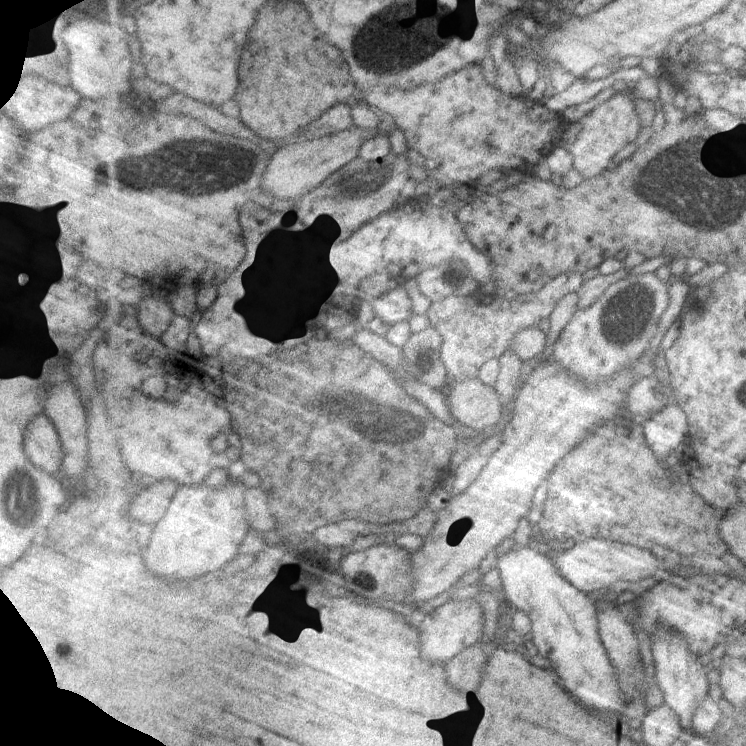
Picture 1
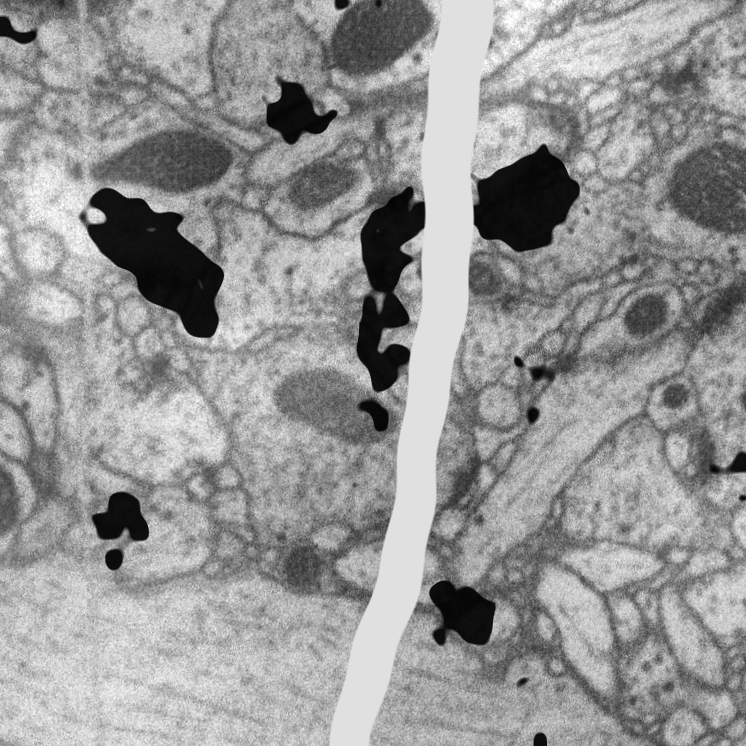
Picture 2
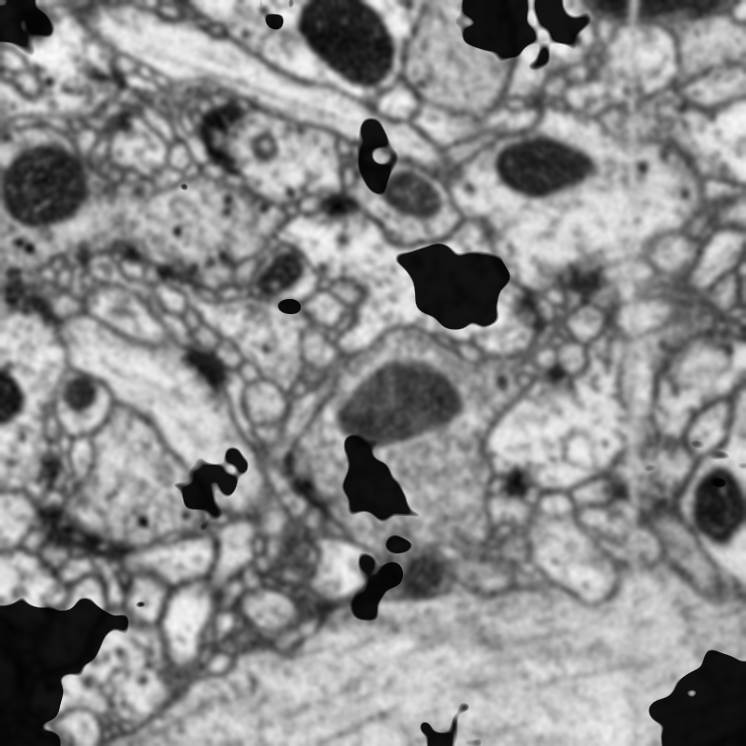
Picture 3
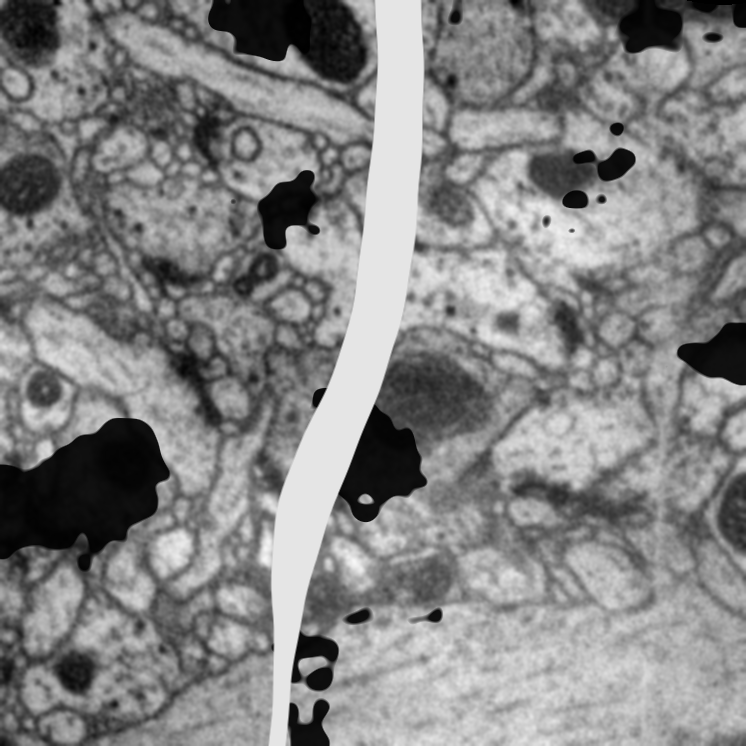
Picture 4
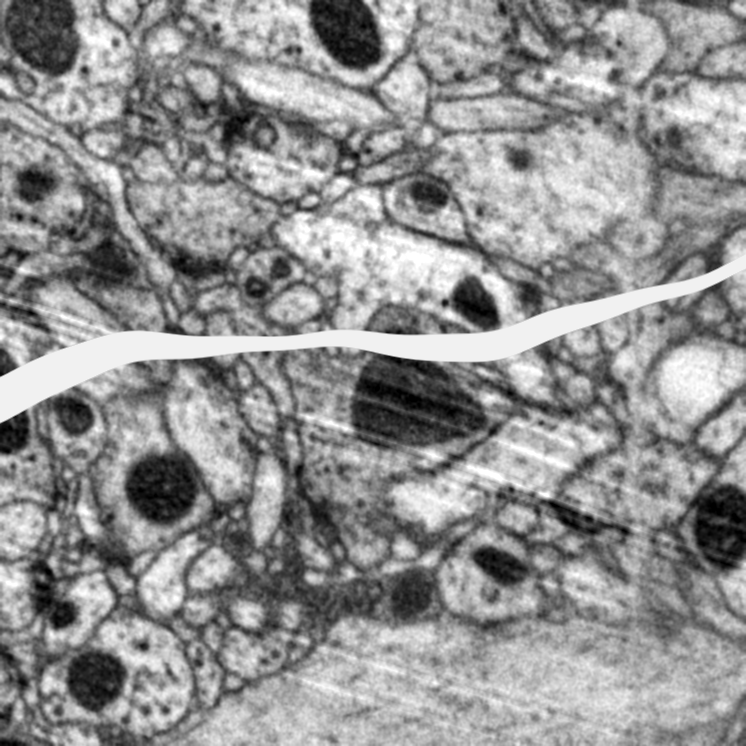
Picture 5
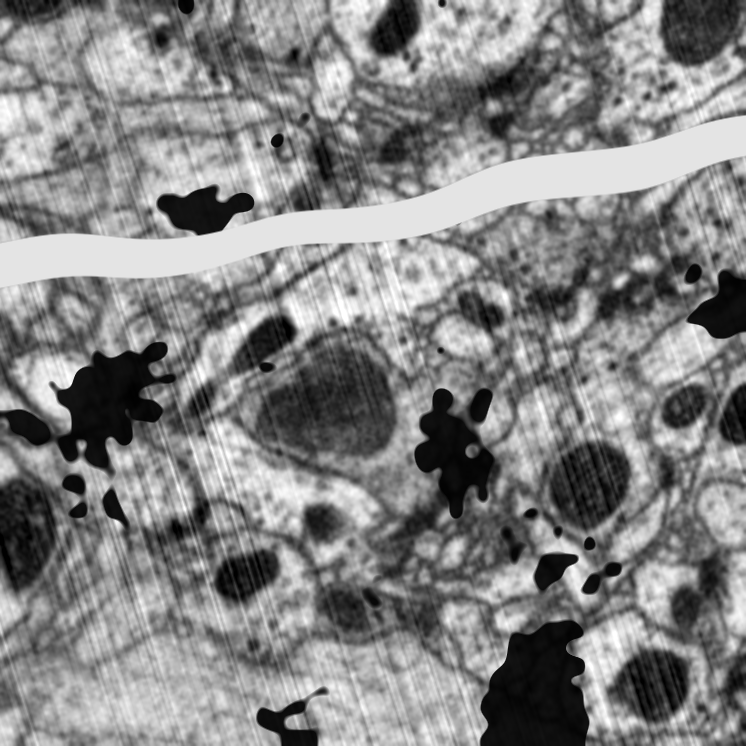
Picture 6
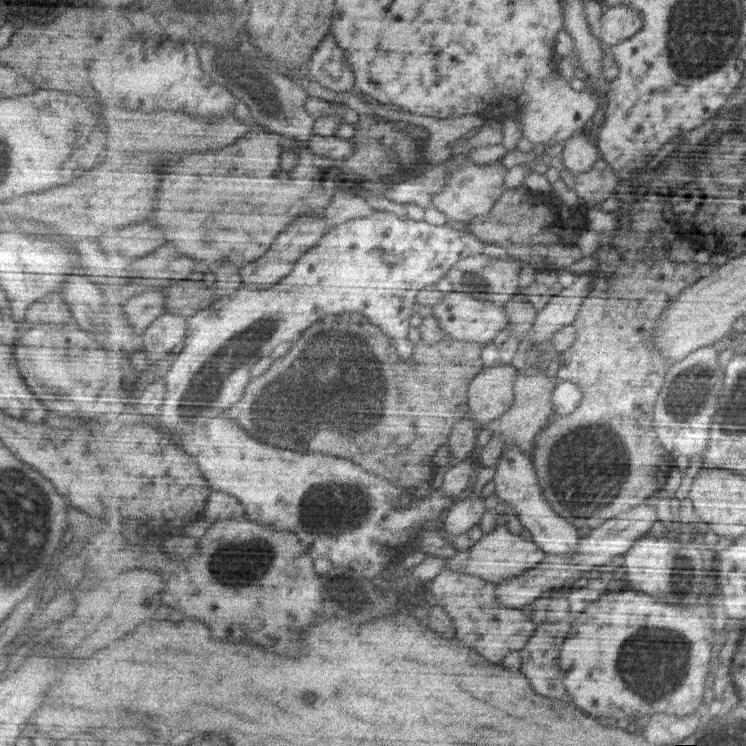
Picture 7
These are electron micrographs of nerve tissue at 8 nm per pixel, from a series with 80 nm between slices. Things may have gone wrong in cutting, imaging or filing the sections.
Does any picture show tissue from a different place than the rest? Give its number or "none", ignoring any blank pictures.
none

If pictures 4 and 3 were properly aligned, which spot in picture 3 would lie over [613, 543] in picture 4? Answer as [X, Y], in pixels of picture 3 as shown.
[590, 539]

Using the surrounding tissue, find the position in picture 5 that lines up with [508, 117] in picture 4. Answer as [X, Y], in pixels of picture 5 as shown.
[484, 104]

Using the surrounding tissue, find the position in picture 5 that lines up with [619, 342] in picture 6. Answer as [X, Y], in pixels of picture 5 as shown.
[127, 307]

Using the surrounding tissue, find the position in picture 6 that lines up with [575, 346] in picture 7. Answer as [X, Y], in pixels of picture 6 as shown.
[578, 367]

